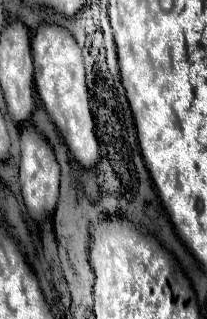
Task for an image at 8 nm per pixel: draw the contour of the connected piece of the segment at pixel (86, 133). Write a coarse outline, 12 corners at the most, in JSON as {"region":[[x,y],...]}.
{"region":[[64,27],[32,37],[34,85],[74,161],[98,163],[84,61]]}

